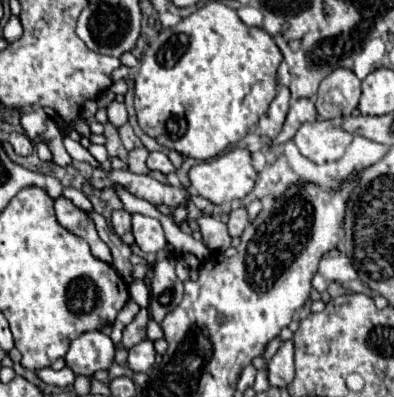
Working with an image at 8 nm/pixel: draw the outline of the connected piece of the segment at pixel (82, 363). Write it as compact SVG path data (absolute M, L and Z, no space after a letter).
M84 332L78 336L68 354L66 366L74 374L82 374L92 378L98 370L108 370L114 360L114 344L104 332Z

